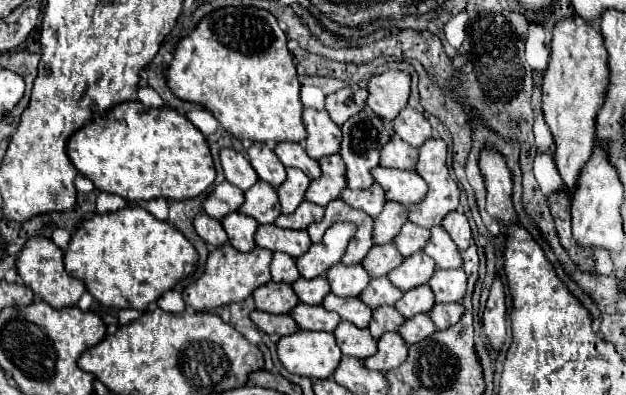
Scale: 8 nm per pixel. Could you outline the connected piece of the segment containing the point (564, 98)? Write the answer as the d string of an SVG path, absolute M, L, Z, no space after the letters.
M563 19L553 29L549 69L543 77L543 115L555 141L555 165L567 191L575 191L581 169L593 155L595 147L595 115L603 105L607 87L607 51L595 25L583 19Z

